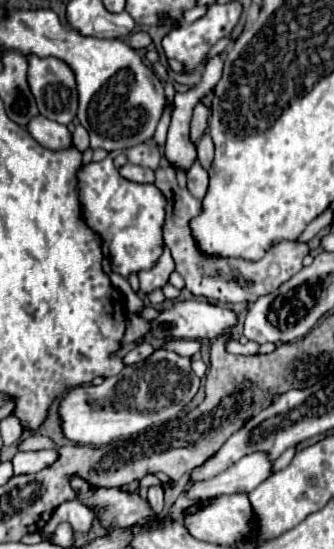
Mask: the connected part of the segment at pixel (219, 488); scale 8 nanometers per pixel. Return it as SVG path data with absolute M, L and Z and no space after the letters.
M252 452L232 464L228 470L220 472L210 480L196 482L188 492L188 498L212 498L220 494L248 494L258 484L262 484L268 476L274 474L272 470L274 460L266 452Z

